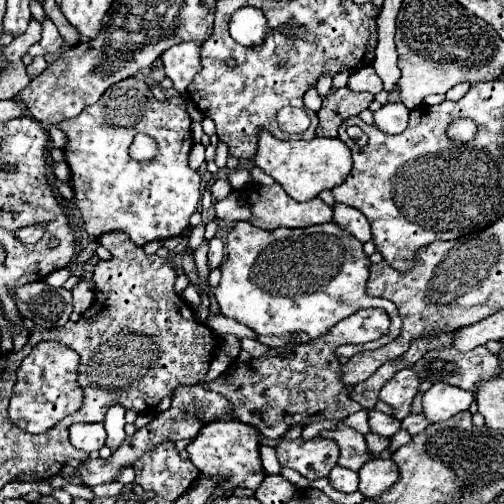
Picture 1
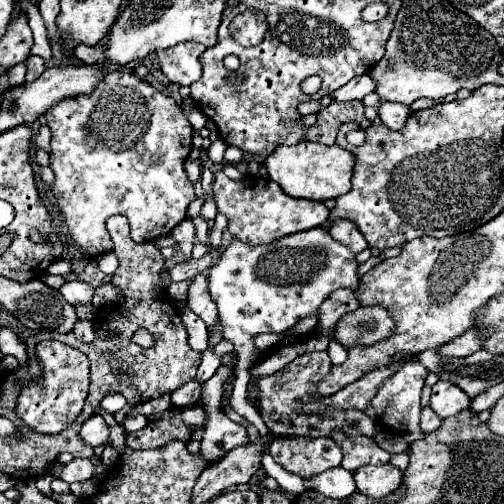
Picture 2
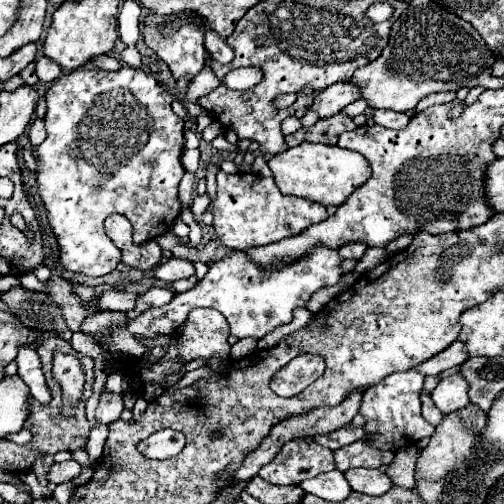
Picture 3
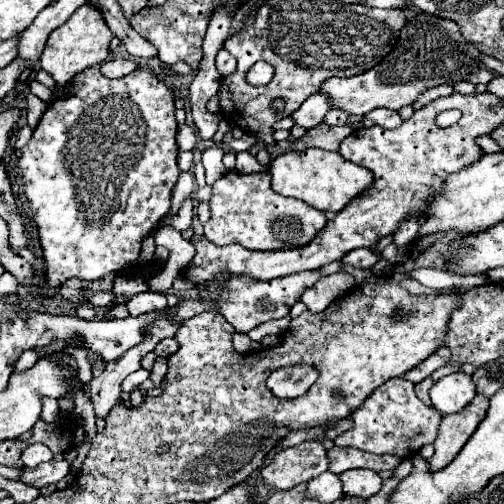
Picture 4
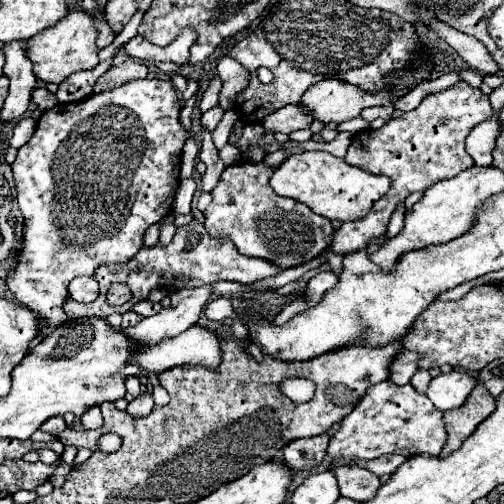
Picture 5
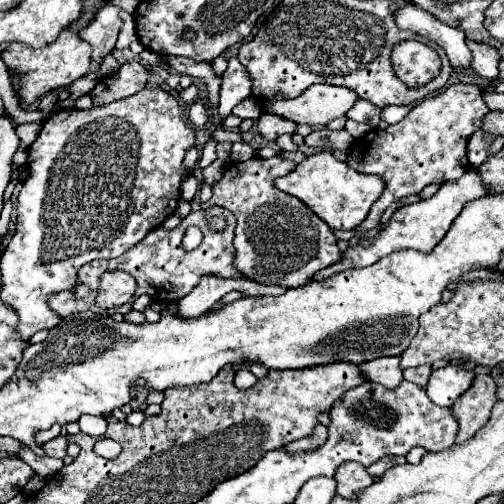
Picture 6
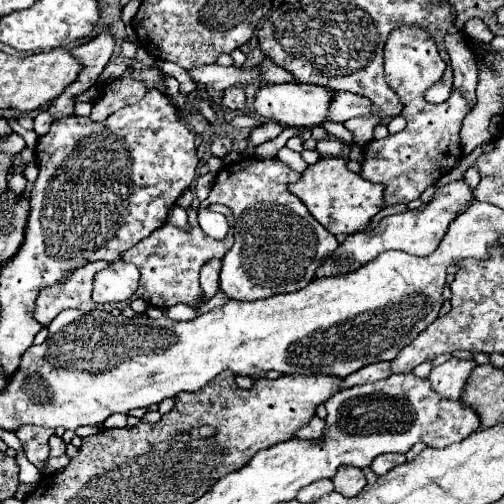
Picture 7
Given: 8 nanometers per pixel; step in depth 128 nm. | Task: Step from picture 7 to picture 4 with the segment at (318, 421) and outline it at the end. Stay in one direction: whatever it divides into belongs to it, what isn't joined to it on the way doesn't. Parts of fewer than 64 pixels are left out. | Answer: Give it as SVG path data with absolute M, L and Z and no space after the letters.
M308 440L280 450L268 466L260 470L264 484L276 490L290 490L328 468L326 448L320 440Z

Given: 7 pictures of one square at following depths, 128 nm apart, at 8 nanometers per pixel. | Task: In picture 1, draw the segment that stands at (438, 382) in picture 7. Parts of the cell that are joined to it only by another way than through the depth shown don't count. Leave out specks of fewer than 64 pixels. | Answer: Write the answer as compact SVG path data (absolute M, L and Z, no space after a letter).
M434 384L424 394L424 400L422 400L424 416L430 422L444 422L454 414L468 410L472 400L474 400L472 392L464 392L462 388L456 388L450 384Z

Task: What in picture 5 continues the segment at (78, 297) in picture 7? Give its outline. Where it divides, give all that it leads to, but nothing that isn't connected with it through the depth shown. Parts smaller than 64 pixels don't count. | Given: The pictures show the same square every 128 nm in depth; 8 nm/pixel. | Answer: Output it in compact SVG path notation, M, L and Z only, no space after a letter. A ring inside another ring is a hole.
M192 220L186 226L180 226L174 234L174 240L168 246L162 246L160 242L154 246L142 246L140 252L134 256L134 260L128 260L124 264L102 264L100 268L96 268L94 280L100 284L100 296L90 302L90 304L78 304L78 302L64 302L64 312L68 314L68 318L78 318L78 316L98 316L98 318L106 318L114 312L124 314L128 310L132 310L132 306L140 300L144 300L152 288L162 288L168 294L170 292L178 292L184 288L196 288L196 286L204 286L204 284L212 284L218 280L232 280L232 282L242 282L242 284L252 284L260 278L270 278L280 274L280 268L276 268L274 264L268 264L266 260L254 260L254 258L246 258L242 256L232 240L226 238L212 238L206 230L204 224L198 220ZM190 230L200 232L202 242L198 246L194 246L190 252L186 252L184 248L188 246L186 236ZM112 282L126 282L132 288L132 300L126 302L124 306L108 306L106 304L106 292L108 292L108 284Z

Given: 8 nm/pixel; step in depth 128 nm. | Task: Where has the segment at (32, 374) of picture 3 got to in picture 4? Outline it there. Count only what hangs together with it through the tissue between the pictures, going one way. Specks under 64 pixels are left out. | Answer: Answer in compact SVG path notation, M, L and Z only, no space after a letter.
M44 400L44 408L42 408L42 420L46 424L52 424L56 422L60 416L60 408L58 408L58 402L56 400Z

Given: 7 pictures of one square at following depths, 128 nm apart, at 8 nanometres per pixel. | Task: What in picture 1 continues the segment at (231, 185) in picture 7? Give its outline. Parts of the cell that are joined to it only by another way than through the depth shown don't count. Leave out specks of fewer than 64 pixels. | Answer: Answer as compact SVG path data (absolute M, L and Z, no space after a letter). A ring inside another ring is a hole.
M216 180L216 182L212 182L210 192L216 200L224 200L232 192L232 186L228 186L228 180ZM272 184L272 186L248 186L246 190L248 196L248 204L250 204L250 224L254 224L256 228L262 230L276 230L276 228L306 228L306 226L314 226L314 224L324 224L324 222L332 222L332 208L328 204L324 204L320 198L308 200L308 202L296 202L292 200L284 188L280 184Z

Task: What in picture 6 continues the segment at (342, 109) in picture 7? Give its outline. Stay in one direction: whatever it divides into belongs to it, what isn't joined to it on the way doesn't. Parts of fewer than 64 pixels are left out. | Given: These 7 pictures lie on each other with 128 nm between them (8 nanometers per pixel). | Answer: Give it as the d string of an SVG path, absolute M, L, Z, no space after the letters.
M358 98L356 104L348 110L348 116L350 120L356 120L356 122L364 122L368 124L370 128L378 128L378 122L380 122L380 108L376 108L372 102L364 100L364 98Z

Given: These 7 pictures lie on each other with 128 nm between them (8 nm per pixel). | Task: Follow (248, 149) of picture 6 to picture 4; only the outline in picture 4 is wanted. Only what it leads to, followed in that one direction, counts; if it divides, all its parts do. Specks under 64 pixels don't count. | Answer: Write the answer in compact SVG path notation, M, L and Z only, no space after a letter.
M220 50L218 56L216 56L216 70L220 72L220 76L228 76L236 70L236 58L226 52L226 50Z

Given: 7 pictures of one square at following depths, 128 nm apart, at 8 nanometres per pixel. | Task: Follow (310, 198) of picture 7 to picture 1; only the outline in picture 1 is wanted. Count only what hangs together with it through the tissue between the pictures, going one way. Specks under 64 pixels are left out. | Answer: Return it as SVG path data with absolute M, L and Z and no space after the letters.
M260 132L258 152L254 156L258 168L272 176L290 198L304 202L316 198L322 190L332 190L342 184L352 170L350 148L338 138L312 138L312 140L276 140L268 132Z

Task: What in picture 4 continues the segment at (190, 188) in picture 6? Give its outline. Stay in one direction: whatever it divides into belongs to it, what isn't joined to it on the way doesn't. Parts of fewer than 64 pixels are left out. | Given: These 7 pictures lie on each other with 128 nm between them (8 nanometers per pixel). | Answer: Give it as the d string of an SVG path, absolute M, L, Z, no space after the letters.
M188 196L188 198L182 202L178 214L172 218L172 226L174 226L176 230L180 230L180 232L186 230L186 228L190 228L190 224L192 224L192 216L194 216L194 212L192 212L192 196Z

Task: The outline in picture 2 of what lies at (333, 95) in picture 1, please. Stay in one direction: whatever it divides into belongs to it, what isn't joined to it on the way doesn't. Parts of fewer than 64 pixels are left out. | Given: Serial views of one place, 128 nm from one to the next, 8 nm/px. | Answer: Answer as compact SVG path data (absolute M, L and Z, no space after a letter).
M354 100L354 102L348 102L348 104L332 102L328 108L320 110L316 124L306 130L302 140L332 146L334 140L336 140L338 128L344 122L356 122L356 124L360 124L360 128L366 128L370 124L364 116L364 104L360 100Z

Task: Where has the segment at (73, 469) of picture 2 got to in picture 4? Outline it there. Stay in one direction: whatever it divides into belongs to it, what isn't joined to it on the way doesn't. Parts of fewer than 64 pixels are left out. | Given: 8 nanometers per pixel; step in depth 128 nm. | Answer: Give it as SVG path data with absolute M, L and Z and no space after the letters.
M50 460L50 462L44 462L36 468L22 468L22 474L20 474L20 482L28 484L28 486L34 486L34 488L42 488L42 486L48 486L48 484L56 484L58 480L66 478L70 472L70 464L66 460Z

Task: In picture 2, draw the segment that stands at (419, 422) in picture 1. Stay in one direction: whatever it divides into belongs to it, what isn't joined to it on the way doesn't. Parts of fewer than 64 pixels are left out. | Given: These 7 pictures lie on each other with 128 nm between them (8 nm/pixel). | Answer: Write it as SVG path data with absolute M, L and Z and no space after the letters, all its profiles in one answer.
M426 406L426 408L422 410L422 420L420 420L420 424L422 424L422 432L424 432L424 434L430 434L432 430L438 430L438 428L440 428L442 420L436 416L436 412L432 412L430 406Z

